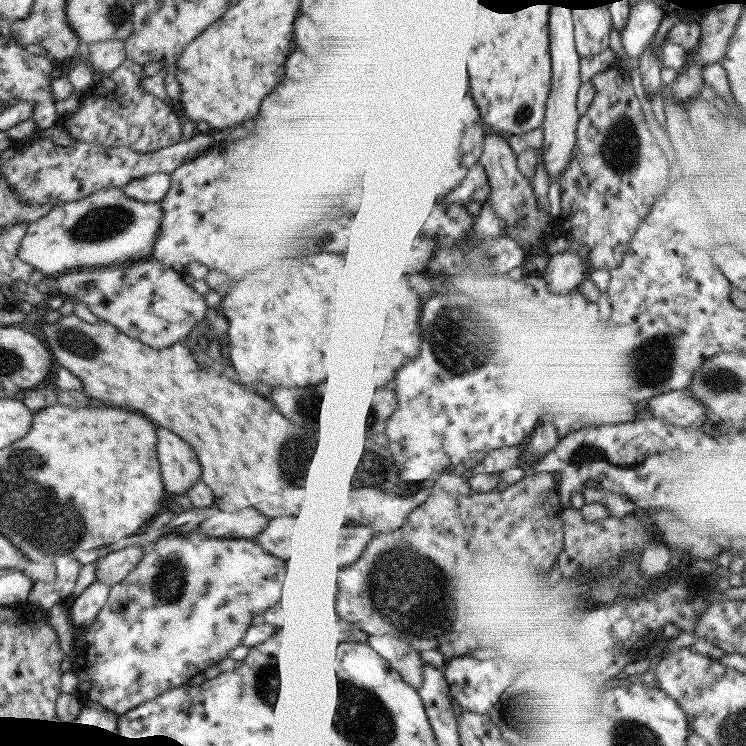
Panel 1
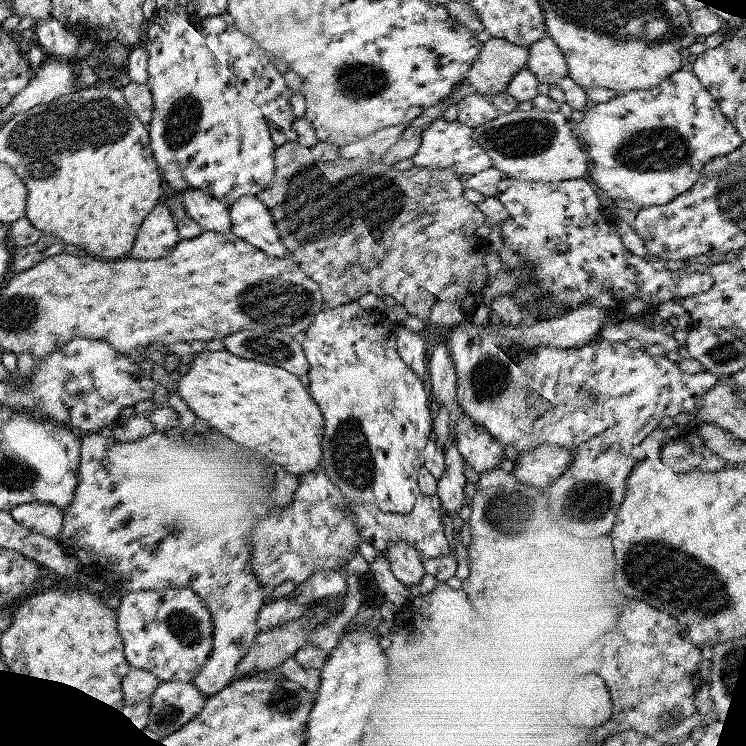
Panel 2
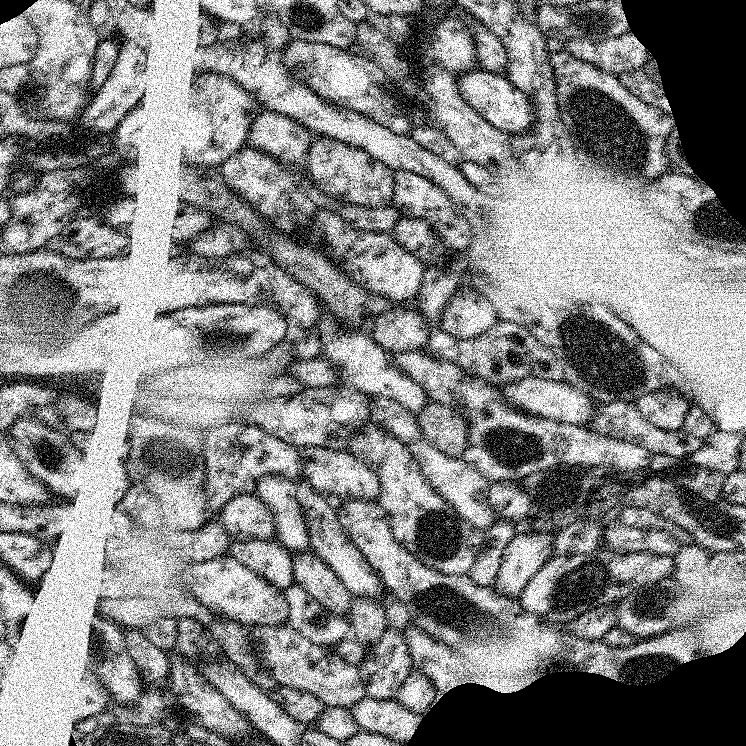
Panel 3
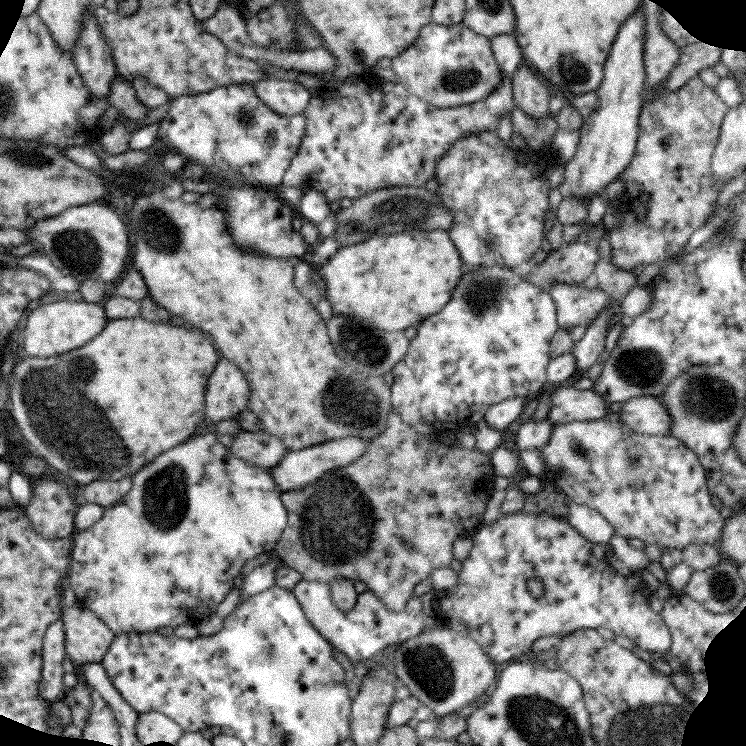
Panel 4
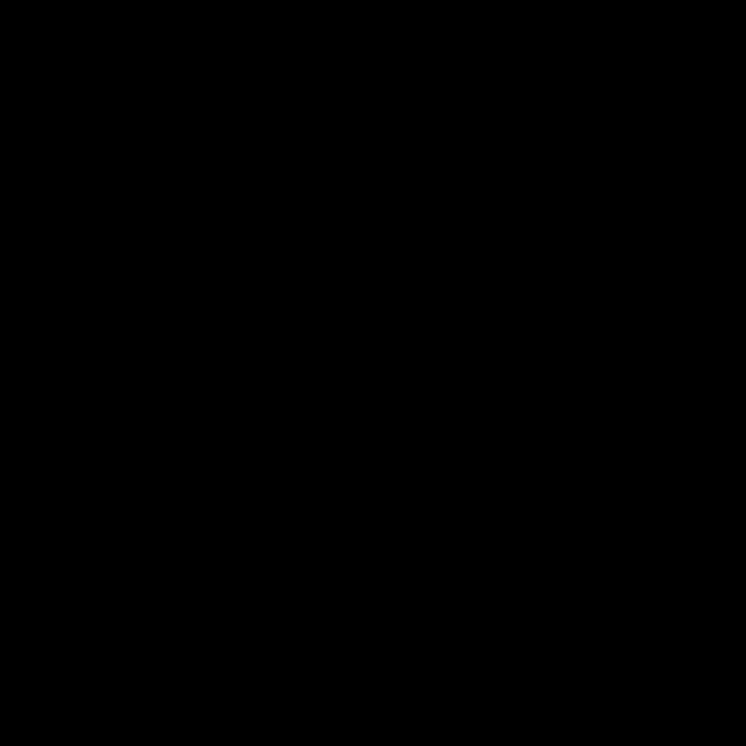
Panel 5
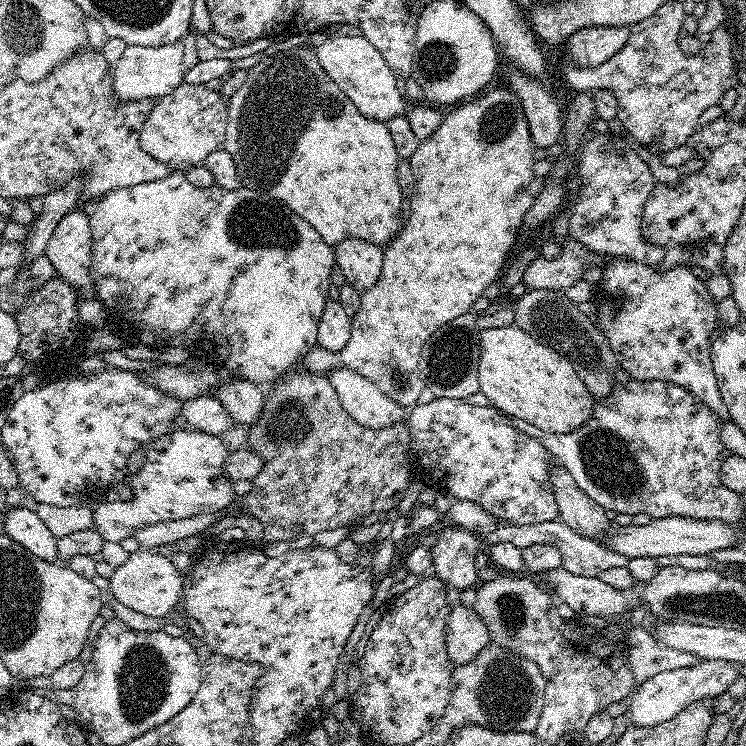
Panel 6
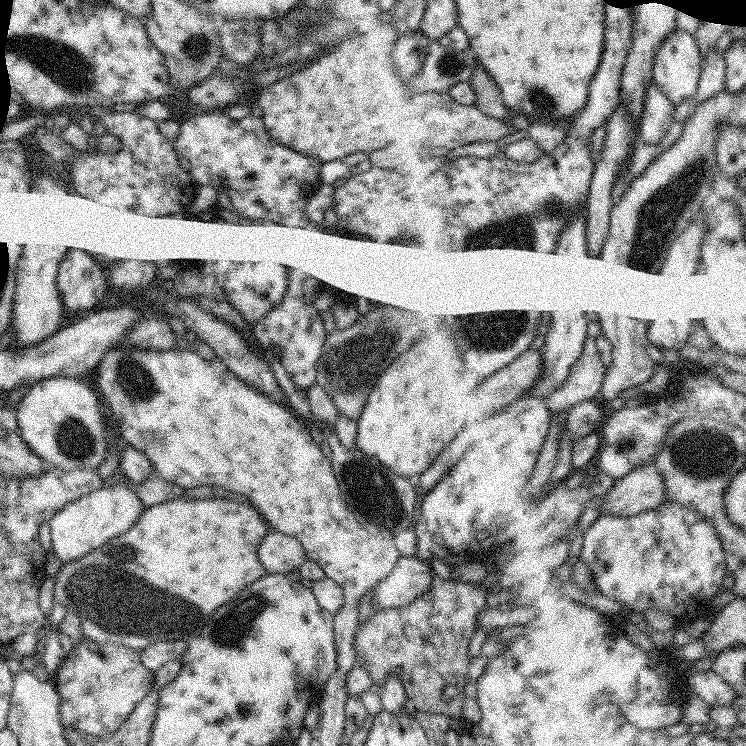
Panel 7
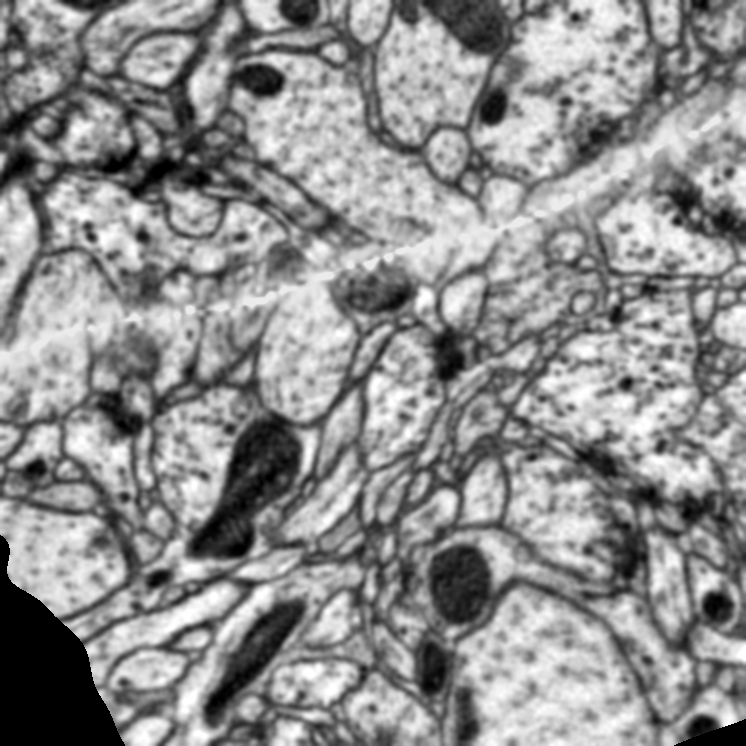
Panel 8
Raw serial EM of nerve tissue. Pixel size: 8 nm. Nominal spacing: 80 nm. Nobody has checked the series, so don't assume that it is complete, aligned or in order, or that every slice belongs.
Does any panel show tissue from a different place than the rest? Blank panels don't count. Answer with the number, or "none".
3

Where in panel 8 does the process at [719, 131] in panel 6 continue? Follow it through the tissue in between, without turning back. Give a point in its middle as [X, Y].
[129, 237]

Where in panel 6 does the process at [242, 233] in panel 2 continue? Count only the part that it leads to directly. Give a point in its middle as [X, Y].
[365, 402]

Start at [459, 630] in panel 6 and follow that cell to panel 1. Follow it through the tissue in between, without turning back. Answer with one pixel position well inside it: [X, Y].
[679, 408]

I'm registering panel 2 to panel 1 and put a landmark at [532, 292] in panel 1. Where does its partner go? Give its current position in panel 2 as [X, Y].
[388, 543]

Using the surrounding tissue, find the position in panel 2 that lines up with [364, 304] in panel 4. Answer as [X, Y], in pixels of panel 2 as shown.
[245, 374]

